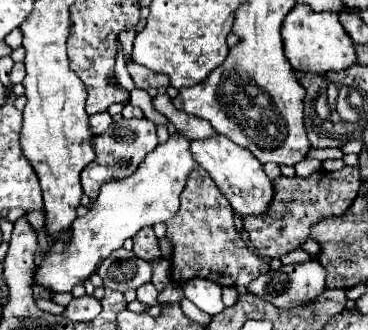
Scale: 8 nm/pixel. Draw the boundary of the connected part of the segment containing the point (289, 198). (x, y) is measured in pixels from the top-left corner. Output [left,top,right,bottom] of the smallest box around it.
[240,167,352,259]

